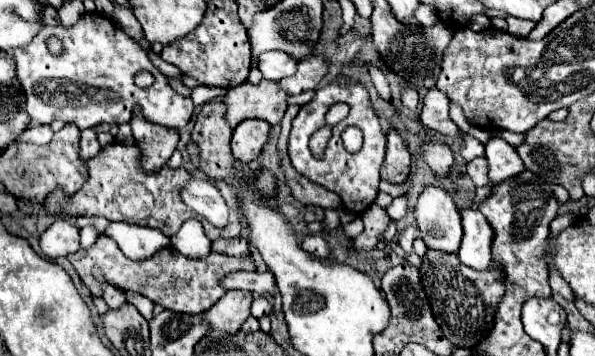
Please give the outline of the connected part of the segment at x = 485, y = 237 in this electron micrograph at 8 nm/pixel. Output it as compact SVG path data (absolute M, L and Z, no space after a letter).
M476 208L460 210L460 216L464 238L458 256L466 266L474 270L486 270L492 262L492 226L488 226L488 220Z

